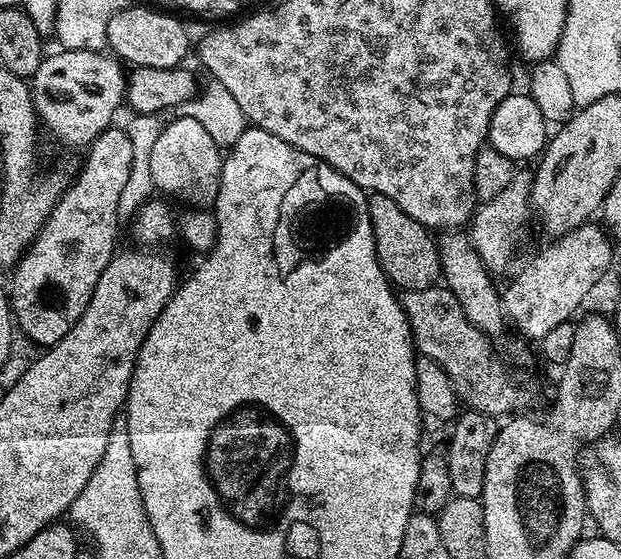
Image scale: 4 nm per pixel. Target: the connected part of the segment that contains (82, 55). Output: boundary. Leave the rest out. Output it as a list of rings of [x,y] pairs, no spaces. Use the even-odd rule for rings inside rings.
[[[57,51],[48,59],[47,56],[40,58],[37,73],[29,80],[31,100],[46,134],[48,131],[63,147],[86,149],[101,132],[112,126],[114,119],[111,118],[118,113],[119,106],[124,106],[125,67],[118,58],[103,51]]]

